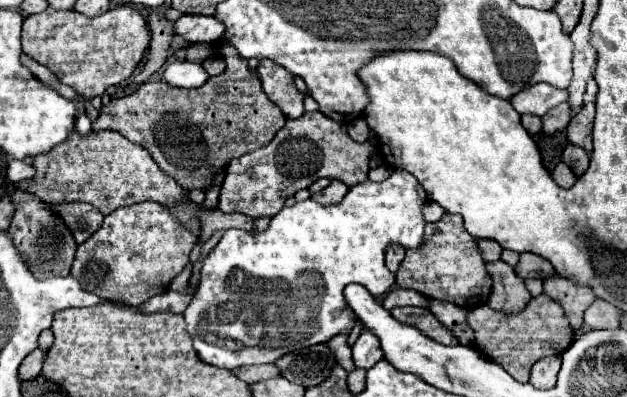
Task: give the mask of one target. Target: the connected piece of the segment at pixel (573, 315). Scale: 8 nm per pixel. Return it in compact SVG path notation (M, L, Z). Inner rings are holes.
M560 275L544 279L544 293L564 307L564 313L566 313L566 319L570 321L570 325L582 325L584 311L596 299L596 295L592 293L590 287L580 287L574 281L564 279Z

